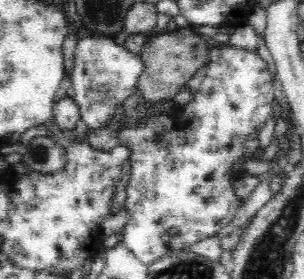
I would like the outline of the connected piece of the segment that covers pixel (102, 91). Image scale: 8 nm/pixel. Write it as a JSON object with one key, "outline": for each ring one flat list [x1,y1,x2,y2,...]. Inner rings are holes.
{"outline":[[94,35,83,36,78,40,75,49,75,63,72,70,72,85,75,90,75,103,79,105,80,124,90,128,101,128,115,114,115,107,135,90,138,74,142,66,141,59,136,54,127,50,123,45,117,44,111,37,97,37]]}

